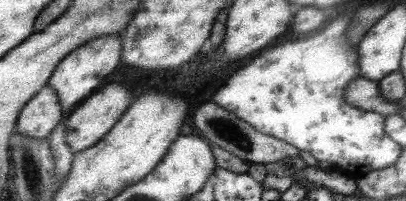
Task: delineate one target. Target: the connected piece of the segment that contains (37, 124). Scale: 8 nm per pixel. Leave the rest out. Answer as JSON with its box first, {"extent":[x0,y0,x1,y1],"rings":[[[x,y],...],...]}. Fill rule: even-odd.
{"extent":[17,87,65,140],"rings":[[[46,87],[32,99],[22,111],[17,132],[36,140],[50,138],[54,130],[65,120],[64,107],[58,91]]]}

